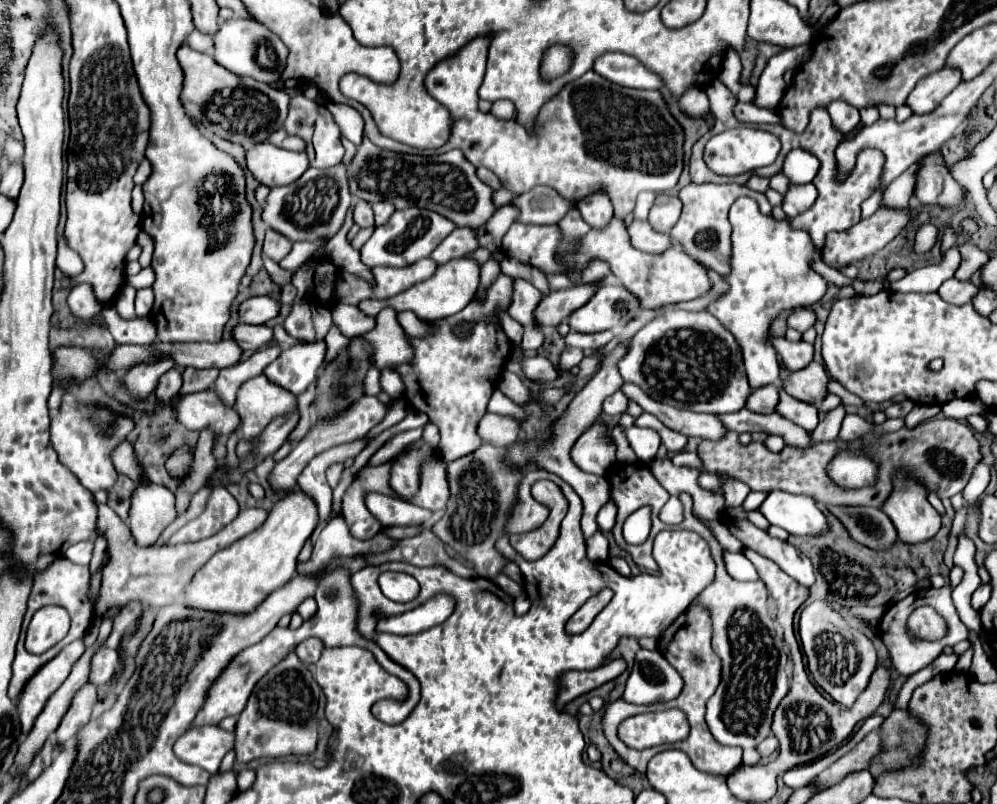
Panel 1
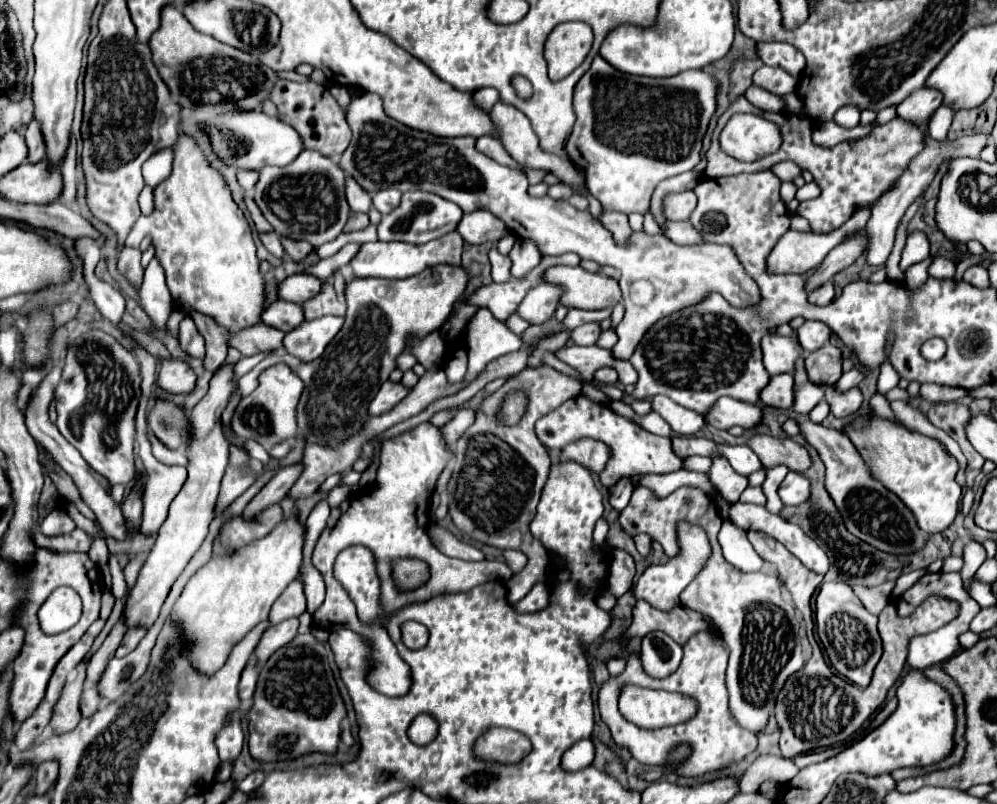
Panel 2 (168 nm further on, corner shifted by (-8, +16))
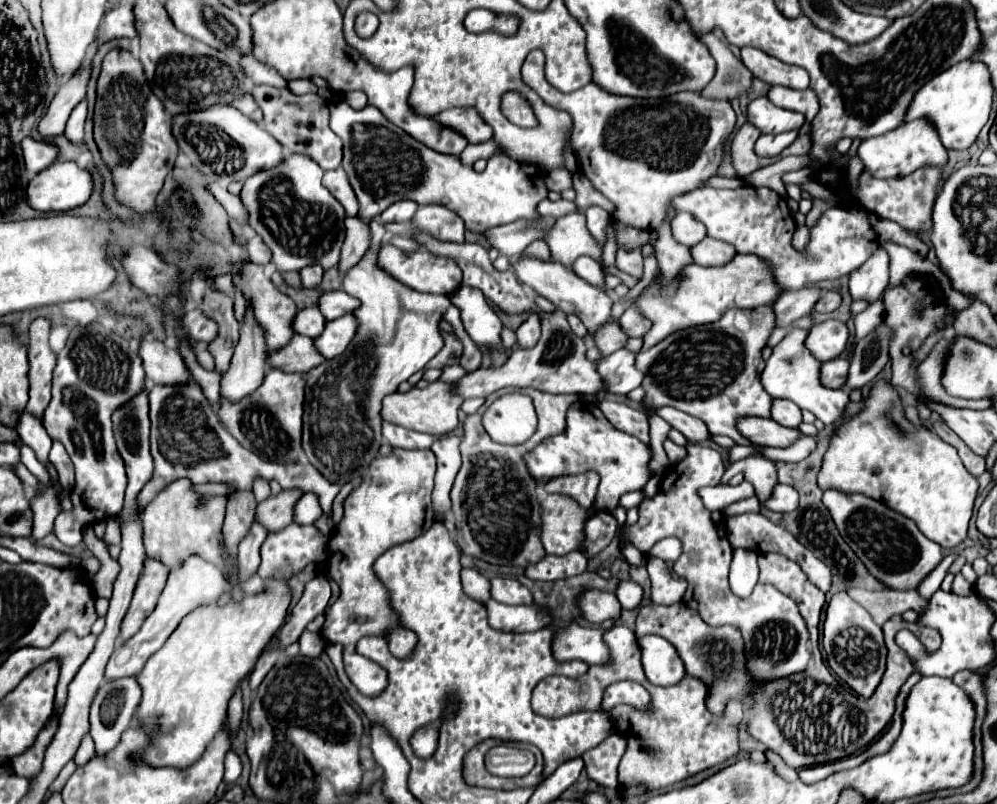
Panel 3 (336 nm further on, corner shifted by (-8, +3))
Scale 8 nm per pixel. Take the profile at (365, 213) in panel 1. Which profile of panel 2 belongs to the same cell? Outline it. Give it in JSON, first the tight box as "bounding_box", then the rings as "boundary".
{"bounding_box":[346,178,372,212],"boundary":[[[348,178],[346,184],[346,198],[354,212],[368,212],[372,208],[370,192],[362,192],[362,188],[358,188],[358,184],[354,184],[352,178]]]}

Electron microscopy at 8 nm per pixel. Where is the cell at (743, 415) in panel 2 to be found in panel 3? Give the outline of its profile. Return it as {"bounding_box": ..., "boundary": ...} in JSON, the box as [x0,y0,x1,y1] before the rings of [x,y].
{"bounding_box":[738,417,802,447],"boundary":[[[744,417],[738,421],[738,429],[744,437],[762,447],[790,447],[794,441],[802,437],[800,429],[778,425],[774,419]]]}

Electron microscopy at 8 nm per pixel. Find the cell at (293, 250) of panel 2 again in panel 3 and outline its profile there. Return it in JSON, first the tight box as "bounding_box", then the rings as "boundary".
{"bounding_box":[300,265,322,289],"boundary":[[[314,265],[314,267],[306,267],[300,271],[300,277],[302,277],[302,285],[308,287],[308,289],[314,289],[322,283],[322,267],[320,265]]]}

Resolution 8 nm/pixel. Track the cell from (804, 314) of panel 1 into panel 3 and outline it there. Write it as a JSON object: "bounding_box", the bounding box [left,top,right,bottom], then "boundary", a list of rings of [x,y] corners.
{"bounding_box":[816,291,842,313],"boundary":[[[826,291],[822,297],[820,297],[820,301],[816,303],[816,311],[820,311],[820,313],[832,313],[832,311],[836,311],[838,307],[840,307],[840,303],[842,303],[842,297],[840,297],[840,293],[836,293],[836,291]]]}

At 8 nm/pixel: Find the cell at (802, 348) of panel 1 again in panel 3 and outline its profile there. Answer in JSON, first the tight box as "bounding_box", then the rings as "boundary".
{"bounding_box":[806,319,850,363],"boundary":[[[828,319],[810,329],[806,345],[814,353],[814,357],[818,357],[824,363],[824,361],[836,359],[846,349],[848,335],[850,335],[850,331],[848,331],[846,323]]]}

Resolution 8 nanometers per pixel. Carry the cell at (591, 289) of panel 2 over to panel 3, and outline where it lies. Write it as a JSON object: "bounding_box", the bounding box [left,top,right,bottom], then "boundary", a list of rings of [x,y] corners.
{"bounding_box":[512,257,612,337],"boundary":[[[520,257],[520,259],[512,261],[512,267],[516,269],[516,275],[522,283],[530,285],[536,293],[550,299],[554,307],[562,309],[564,313],[578,315],[582,319],[582,323],[588,327],[590,337],[594,337],[594,333],[610,319],[612,299],[608,297],[608,293],[604,289],[594,287],[594,285],[586,283],[584,279],[580,279],[572,271],[572,267],[566,267],[558,261],[538,261],[536,257]]]}

